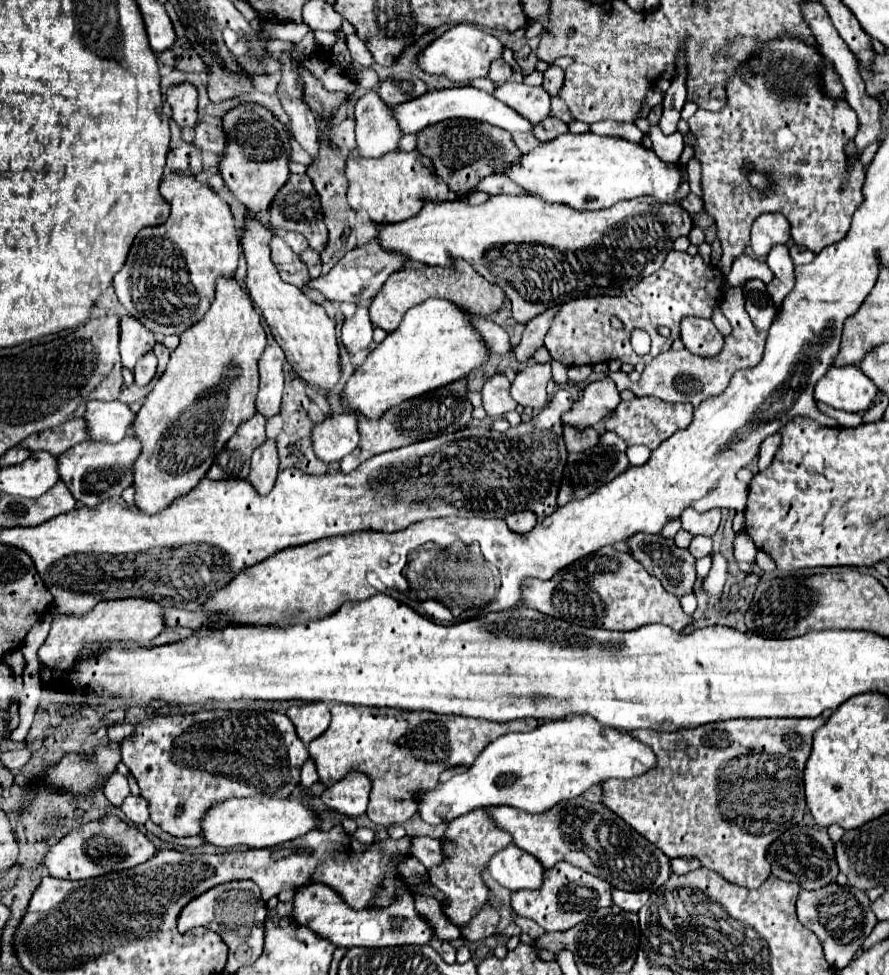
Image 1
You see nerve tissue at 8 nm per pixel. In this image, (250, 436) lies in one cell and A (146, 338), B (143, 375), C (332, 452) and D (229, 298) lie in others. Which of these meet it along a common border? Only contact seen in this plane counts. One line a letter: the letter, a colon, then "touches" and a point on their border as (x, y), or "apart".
A: apart
B: apart
C: apart
D: touches (227, 441)

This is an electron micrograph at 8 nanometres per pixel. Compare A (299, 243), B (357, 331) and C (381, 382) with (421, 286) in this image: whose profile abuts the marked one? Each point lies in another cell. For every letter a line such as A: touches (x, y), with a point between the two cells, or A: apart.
A: apart
B: touches (369, 316)
C: touches (434, 297)

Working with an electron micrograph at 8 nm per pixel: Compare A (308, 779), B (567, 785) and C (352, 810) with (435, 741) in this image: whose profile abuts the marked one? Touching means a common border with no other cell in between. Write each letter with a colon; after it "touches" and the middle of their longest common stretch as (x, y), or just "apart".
A: touches (316, 767)
B: touches (502, 735)
C: touches (360, 773)

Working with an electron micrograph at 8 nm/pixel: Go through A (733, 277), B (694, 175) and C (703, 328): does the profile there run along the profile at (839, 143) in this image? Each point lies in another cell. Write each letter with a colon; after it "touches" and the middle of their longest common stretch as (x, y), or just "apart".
A: touches (732, 261)
B: touches (700, 175)
C: apart

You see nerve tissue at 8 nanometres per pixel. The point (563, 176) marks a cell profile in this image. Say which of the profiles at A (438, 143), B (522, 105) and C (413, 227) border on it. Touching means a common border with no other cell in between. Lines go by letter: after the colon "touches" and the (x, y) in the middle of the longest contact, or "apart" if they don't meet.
A: touches (511, 161)
B: apart
C: touches (597, 209)

